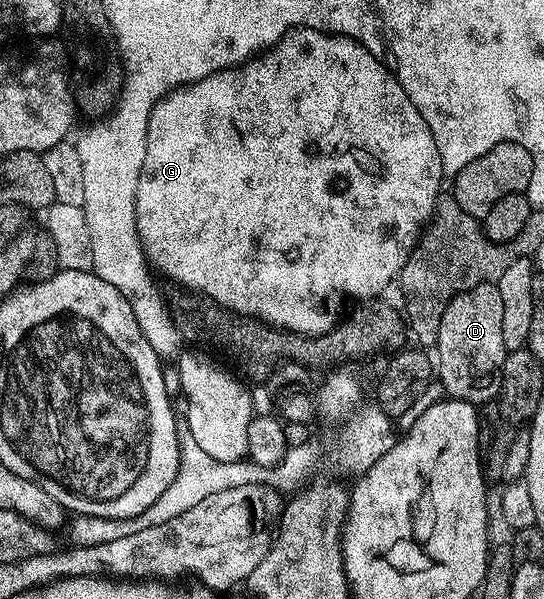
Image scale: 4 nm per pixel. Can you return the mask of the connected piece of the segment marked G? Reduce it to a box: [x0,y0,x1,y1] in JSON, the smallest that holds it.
[136,26,444,334]

